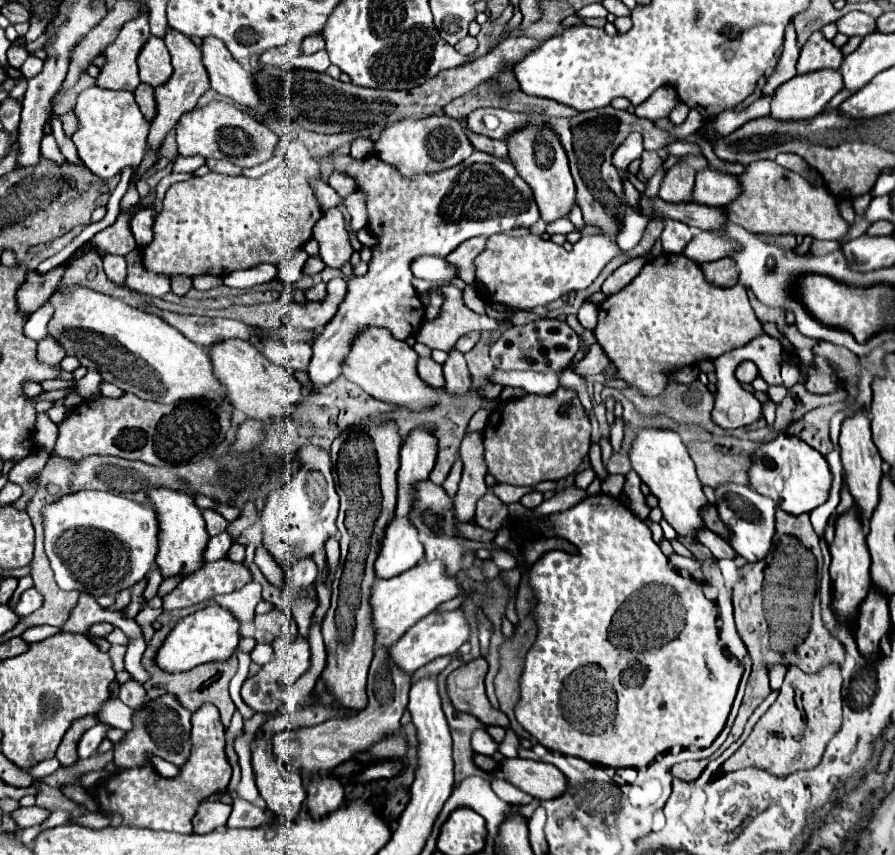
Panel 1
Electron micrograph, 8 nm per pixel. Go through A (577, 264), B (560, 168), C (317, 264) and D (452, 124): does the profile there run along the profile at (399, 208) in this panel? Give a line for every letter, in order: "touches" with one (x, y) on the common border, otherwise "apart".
A: touches (497, 233)
B: touches (527, 184)
C: apart
D: touches (420, 172)

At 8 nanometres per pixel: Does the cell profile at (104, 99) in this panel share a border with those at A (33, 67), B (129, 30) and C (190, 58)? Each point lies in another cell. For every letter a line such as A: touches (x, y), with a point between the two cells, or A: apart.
A: apart
B: touches (114, 89)
C: touches (146, 146)

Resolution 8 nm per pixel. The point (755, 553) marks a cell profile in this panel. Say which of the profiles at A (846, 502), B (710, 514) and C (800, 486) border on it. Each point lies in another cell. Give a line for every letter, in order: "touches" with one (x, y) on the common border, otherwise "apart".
A: apart
B: touches (722, 522)
C: touches (763, 495)

